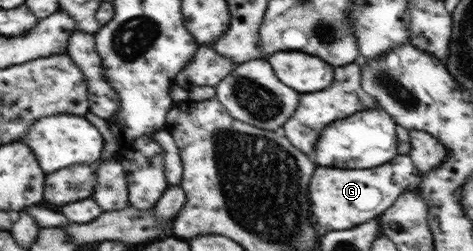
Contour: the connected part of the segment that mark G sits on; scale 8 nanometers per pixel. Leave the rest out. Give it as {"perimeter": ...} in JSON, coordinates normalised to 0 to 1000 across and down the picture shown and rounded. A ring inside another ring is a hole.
{"perimeter":[[[841,614],[818,653],[780,677],[721,677],[674,661],[653,733],[653,781],[674,908],[687,908],[687,920],[734,916],[782,880],[831,821],[831,805],[856,761],[884,749],[892,697],[863,614]]]}

